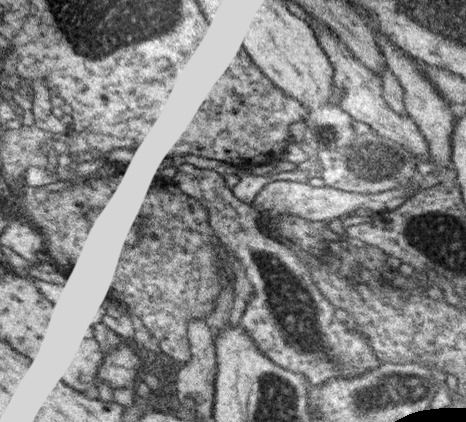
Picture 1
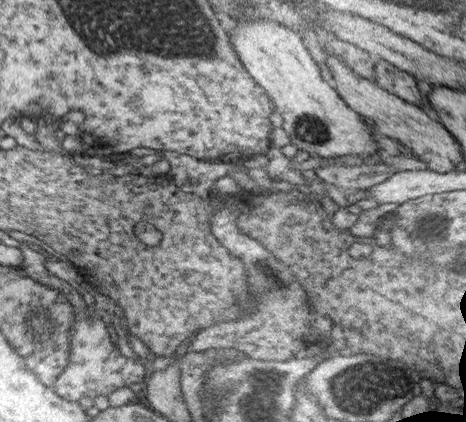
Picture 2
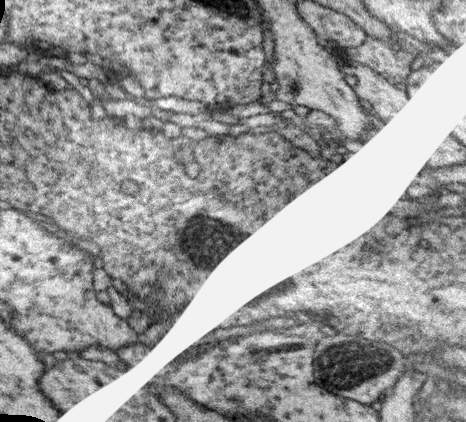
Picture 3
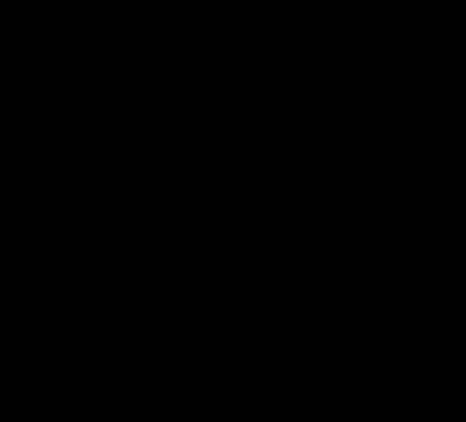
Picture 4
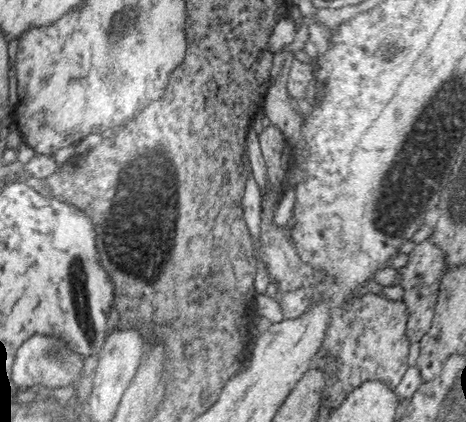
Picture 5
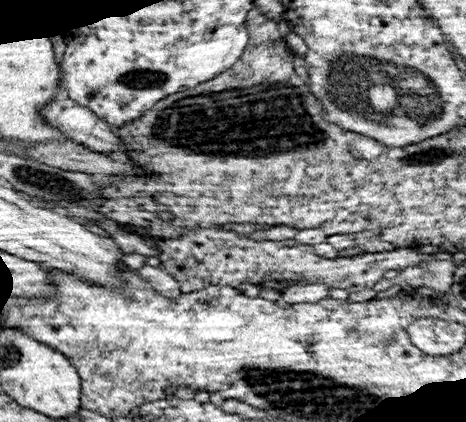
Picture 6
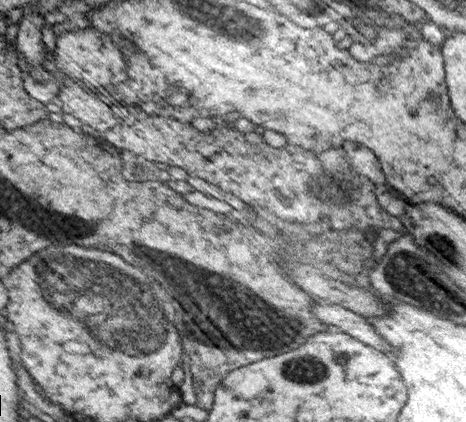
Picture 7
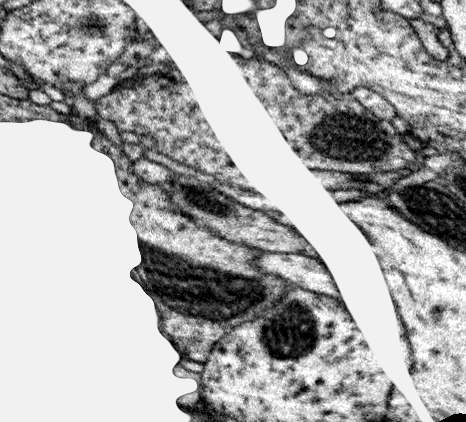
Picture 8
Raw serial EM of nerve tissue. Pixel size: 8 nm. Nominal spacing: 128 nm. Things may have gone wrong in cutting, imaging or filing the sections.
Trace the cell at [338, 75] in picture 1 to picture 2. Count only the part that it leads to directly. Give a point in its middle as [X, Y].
[423, 138]

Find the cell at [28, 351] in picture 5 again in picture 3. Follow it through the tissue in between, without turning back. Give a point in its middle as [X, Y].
[349, 366]

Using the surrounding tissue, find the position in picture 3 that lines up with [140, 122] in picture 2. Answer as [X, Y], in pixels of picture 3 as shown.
[133, 61]

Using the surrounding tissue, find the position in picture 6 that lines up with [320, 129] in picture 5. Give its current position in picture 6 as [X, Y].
[324, 303]

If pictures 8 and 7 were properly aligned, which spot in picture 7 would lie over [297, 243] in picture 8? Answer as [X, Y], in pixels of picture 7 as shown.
[314, 286]

